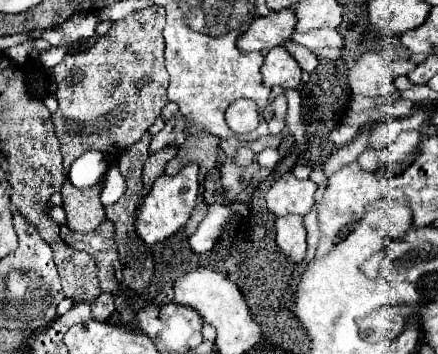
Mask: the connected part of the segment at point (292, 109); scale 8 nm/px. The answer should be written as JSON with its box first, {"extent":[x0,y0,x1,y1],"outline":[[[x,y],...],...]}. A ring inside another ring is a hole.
{"extent":[270,88,306,144],"outline":[[[274,88],[270,94],[270,100],[276,98],[276,94],[284,94],[288,98],[288,110],[286,110],[286,128],[282,130],[280,136],[292,134],[296,142],[304,144],[306,142],[306,132],[302,124],[302,114],[300,114],[300,94],[296,90],[284,90],[284,88]]]}

